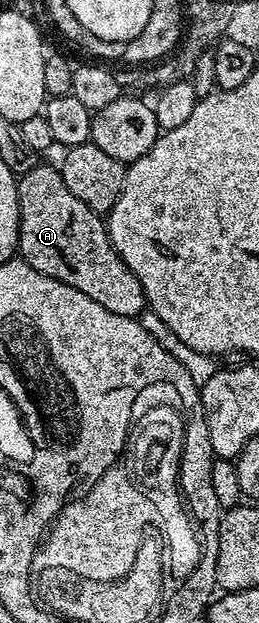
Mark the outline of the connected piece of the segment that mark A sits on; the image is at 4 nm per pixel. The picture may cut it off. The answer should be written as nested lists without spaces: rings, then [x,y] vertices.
[[[40,163],[33,171],[22,174],[18,178],[19,186],[19,248],[18,256],[33,271],[41,271],[41,275],[49,275],[49,279],[58,279],[61,283],[69,283],[69,287],[77,287],[101,303],[105,311],[113,311],[113,315],[125,315],[138,318],[147,309],[145,291],[129,271],[129,267],[117,255],[107,233],[104,218],[95,213],[69,187],[65,187],[65,179],[58,168],[47,163]]]

